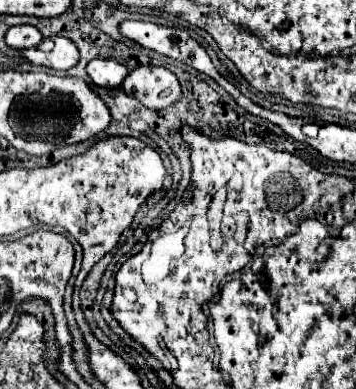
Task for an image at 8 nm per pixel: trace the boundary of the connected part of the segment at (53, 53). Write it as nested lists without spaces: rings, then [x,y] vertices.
[[[51,37],[53,47],[45,51],[43,47],[31,47],[31,49],[19,49],[19,57],[23,61],[29,61],[33,65],[43,65],[57,71],[67,71],[79,61],[79,51],[73,41],[67,37]]]

